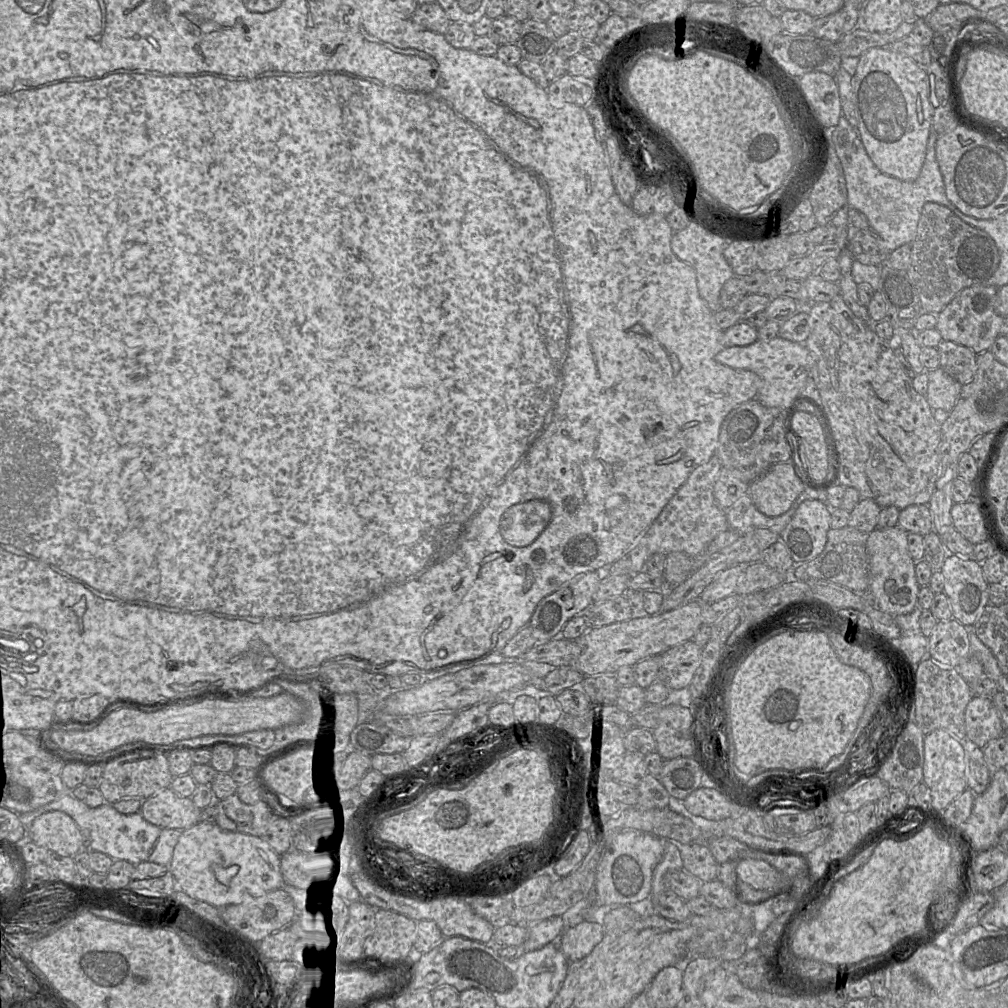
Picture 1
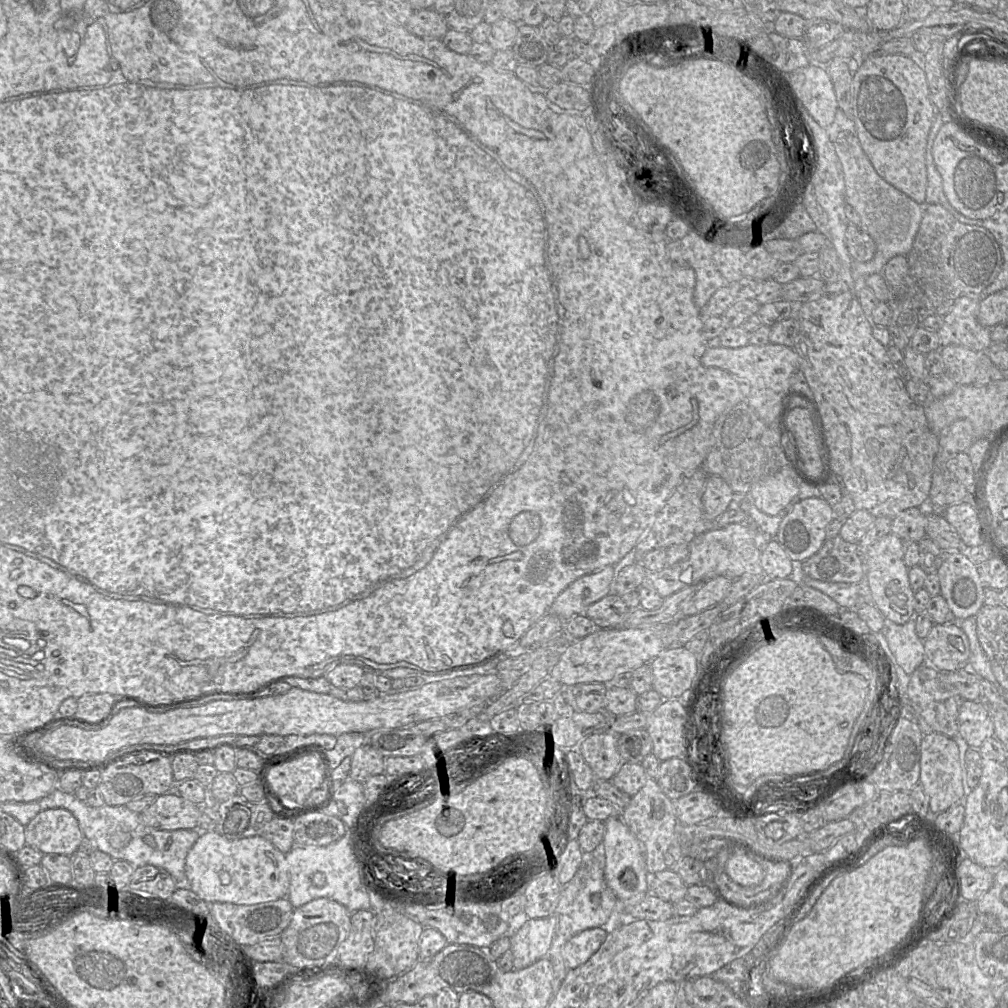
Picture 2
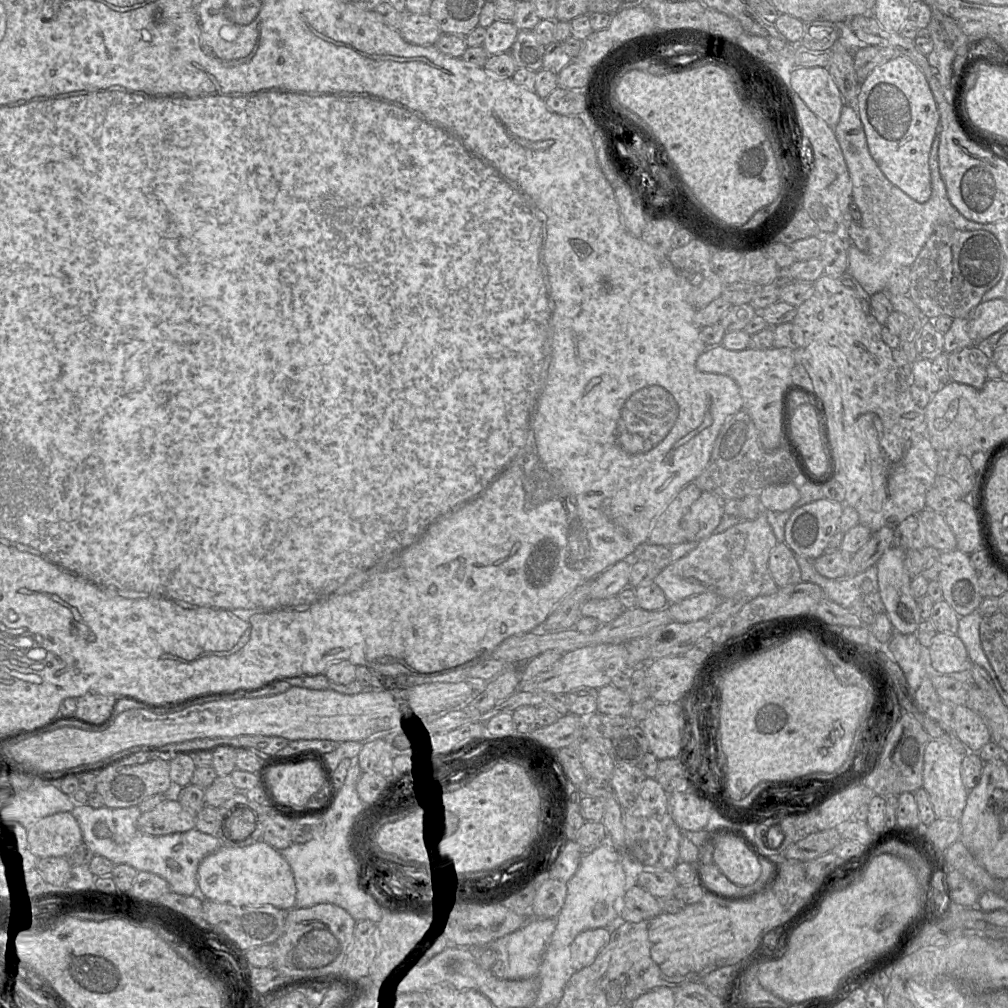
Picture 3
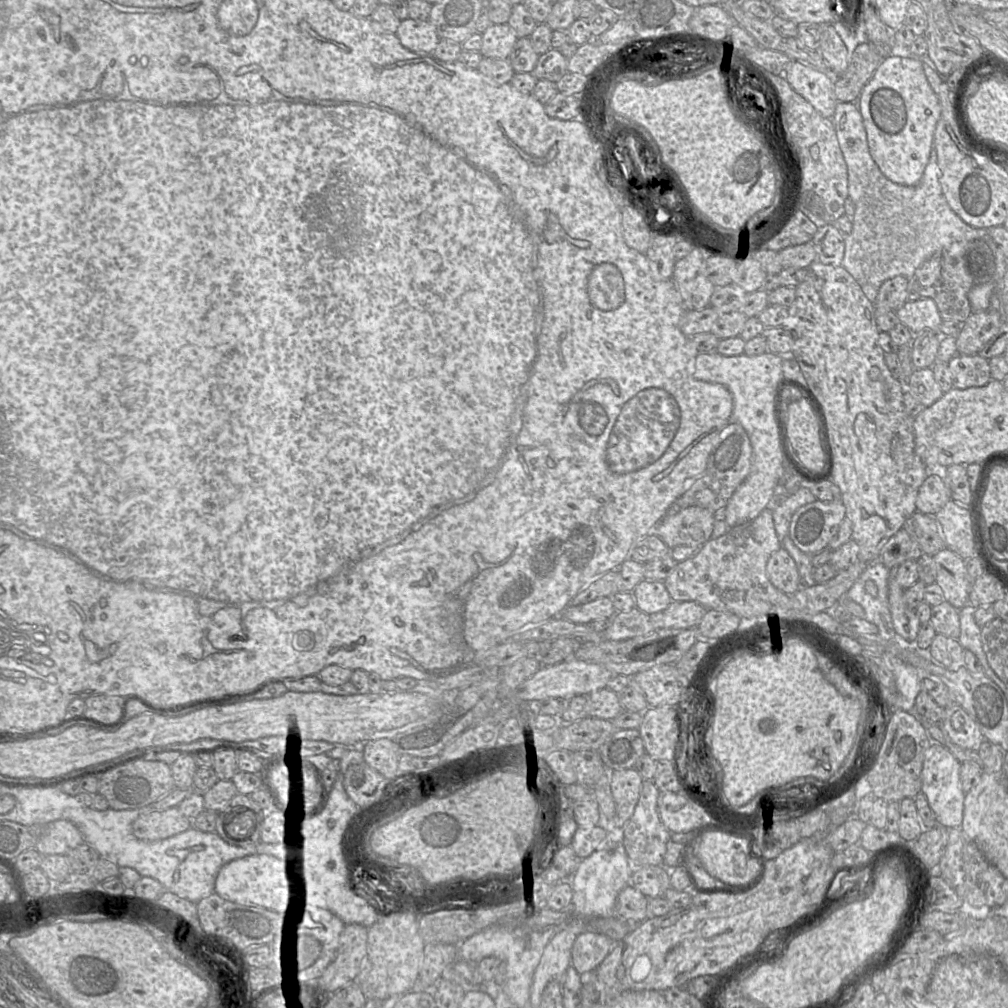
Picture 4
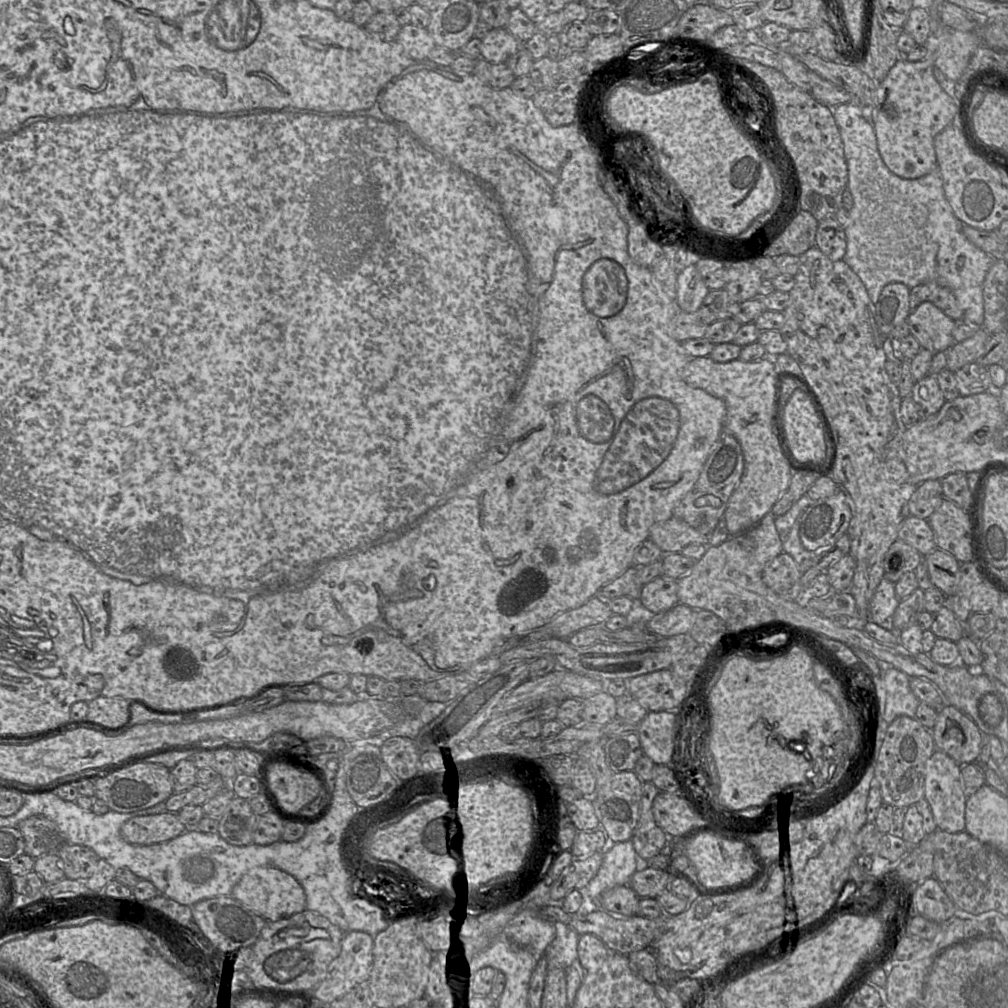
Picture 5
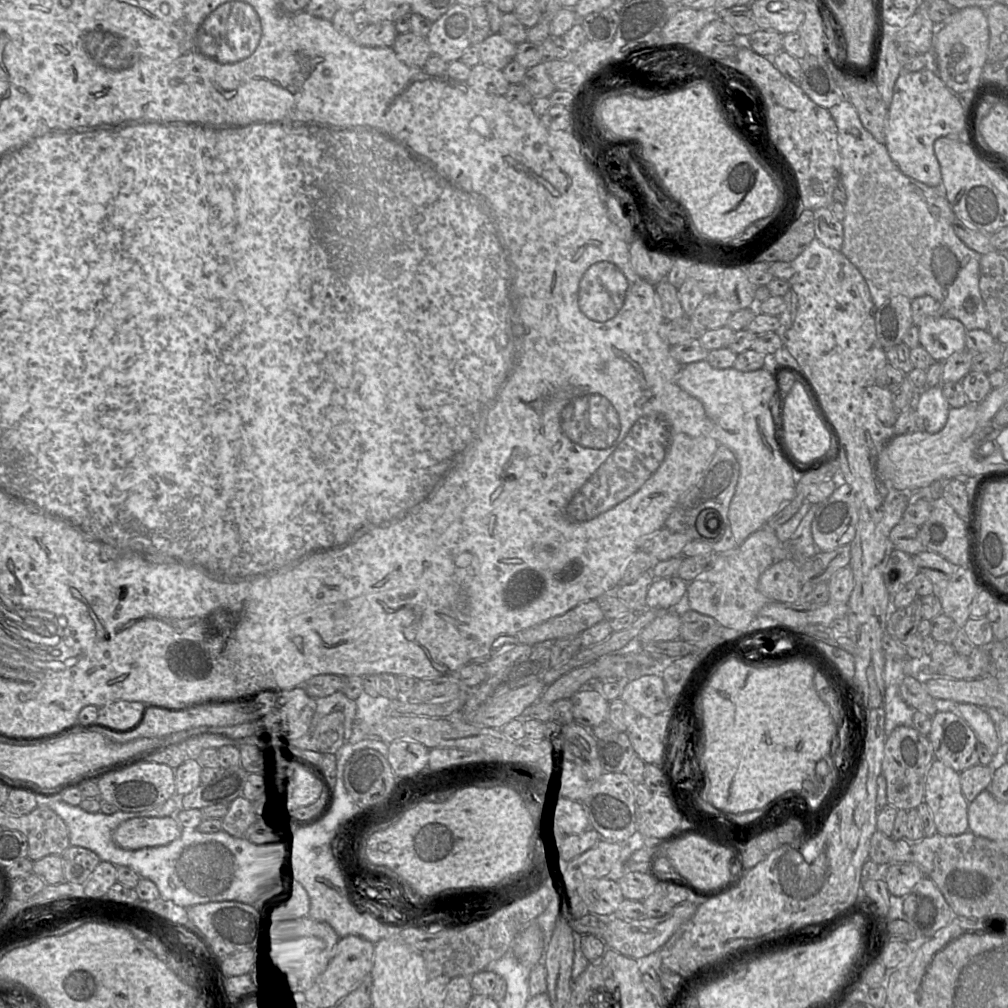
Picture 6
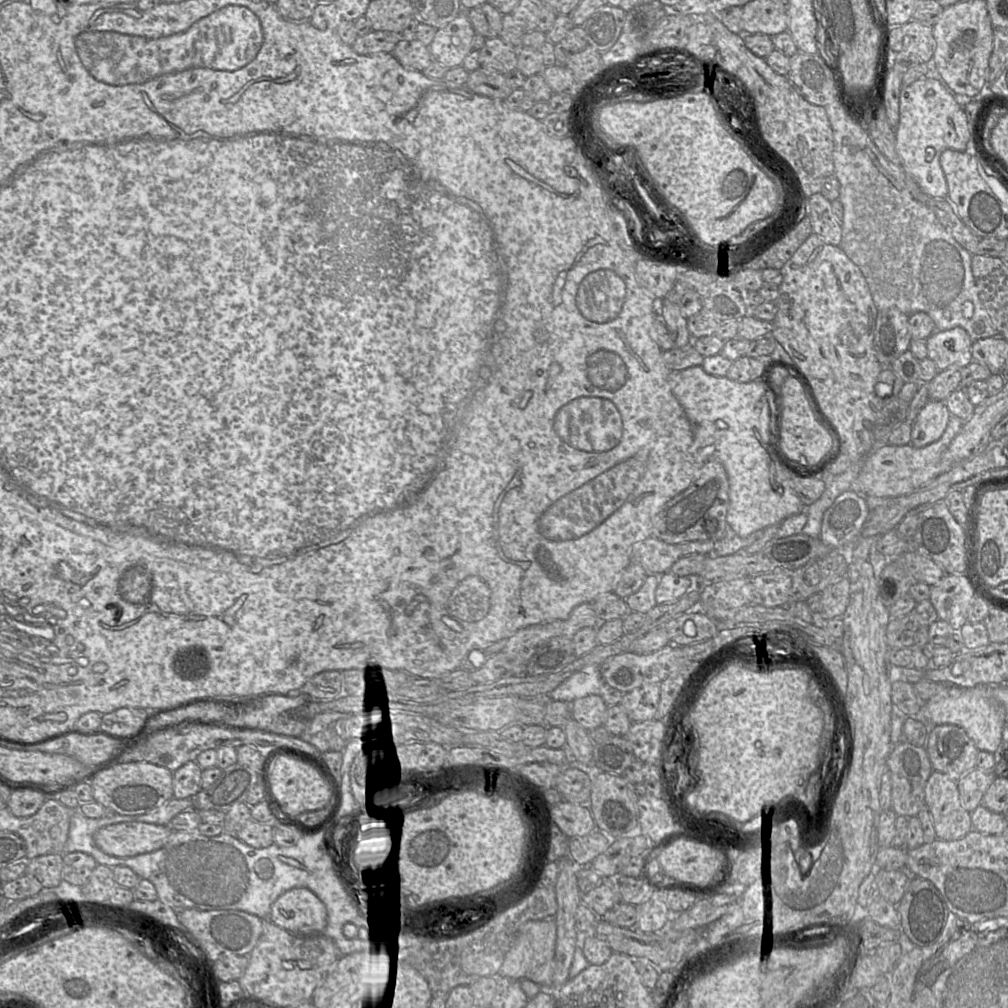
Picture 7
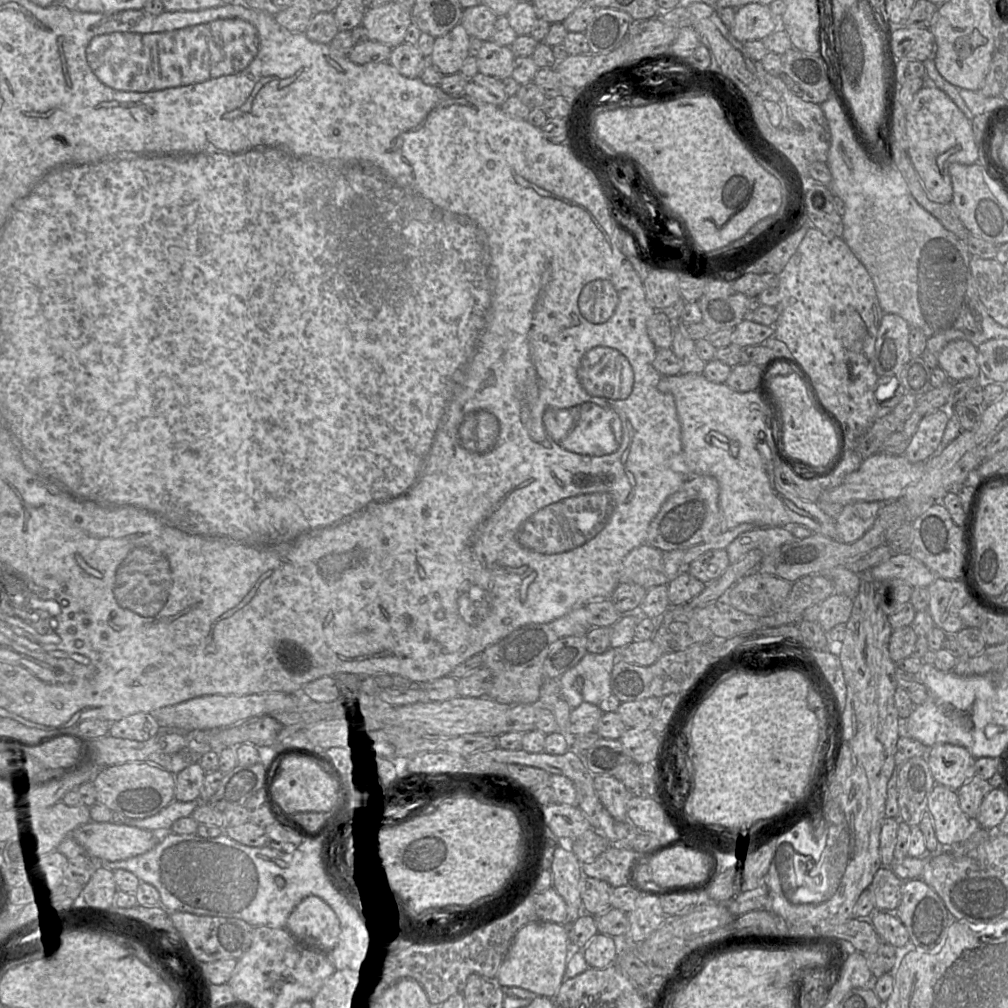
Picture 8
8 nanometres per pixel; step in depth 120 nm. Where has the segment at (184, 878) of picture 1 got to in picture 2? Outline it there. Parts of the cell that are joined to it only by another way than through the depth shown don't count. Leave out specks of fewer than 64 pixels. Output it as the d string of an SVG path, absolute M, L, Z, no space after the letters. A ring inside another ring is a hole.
M200 831L200 836L189 850L185 860L185 884L180 884L189 887L200 899L207 903L222 902L232 903L237 905L251 905L264 902L275 901L280 898L285 898L289 889L289 865L286 861L284 853L280 852L270 841L262 835L230 840L220 835L216 831Z

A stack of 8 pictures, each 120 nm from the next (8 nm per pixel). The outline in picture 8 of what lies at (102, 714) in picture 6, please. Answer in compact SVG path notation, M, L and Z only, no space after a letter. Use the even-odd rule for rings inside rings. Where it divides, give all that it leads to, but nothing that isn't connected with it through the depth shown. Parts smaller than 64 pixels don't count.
M136 713L113 722L109 735L143 742L155 736L159 728L160 724L153 713Z

